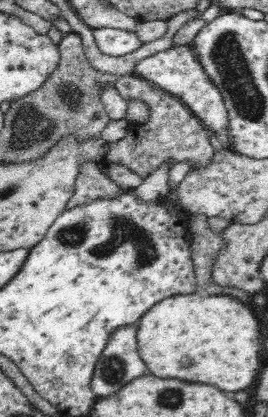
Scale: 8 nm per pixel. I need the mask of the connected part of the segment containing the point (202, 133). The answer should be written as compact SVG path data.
M136 74L120 76L114 87L125 101L137 100L144 104L148 114L143 123L132 125L122 140L108 143L108 150L100 162L126 167L142 181L163 167L171 169L181 162L188 163L190 170L196 169L196 171L211 166L215 150L210 144L208 129L182 99L170 95L156 84Z

